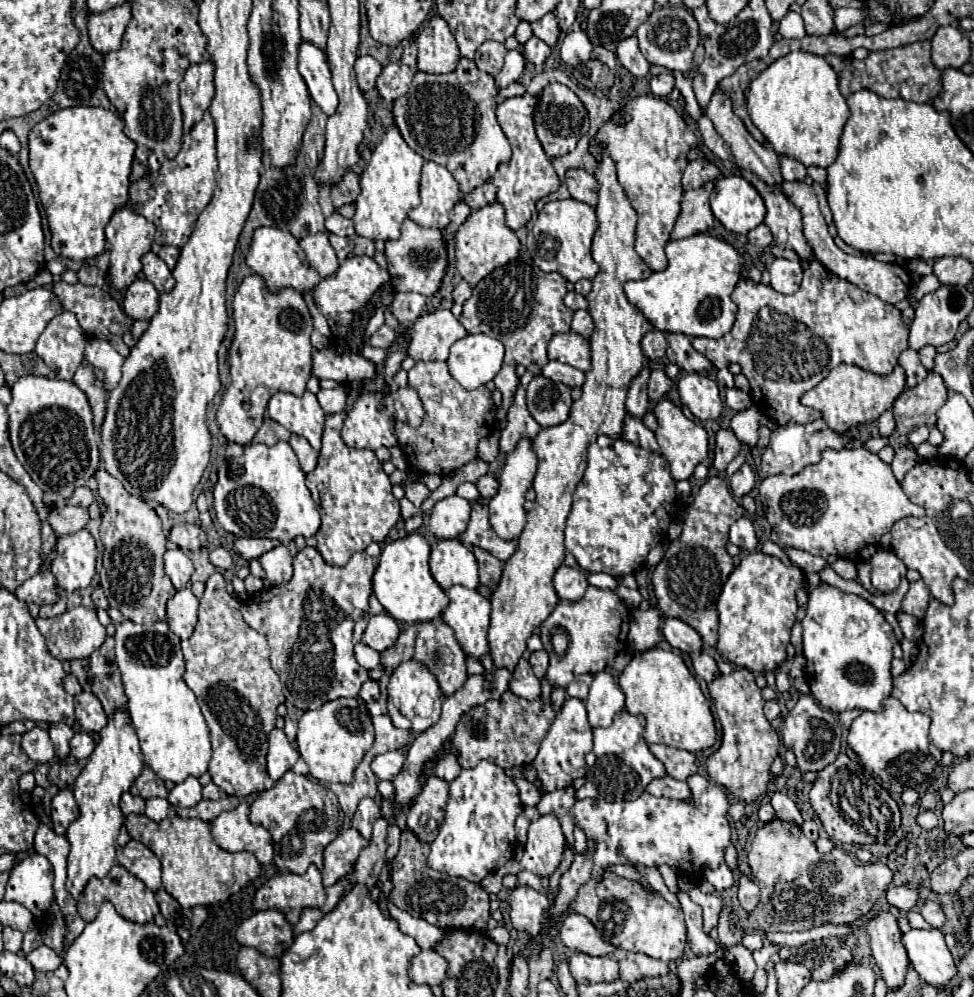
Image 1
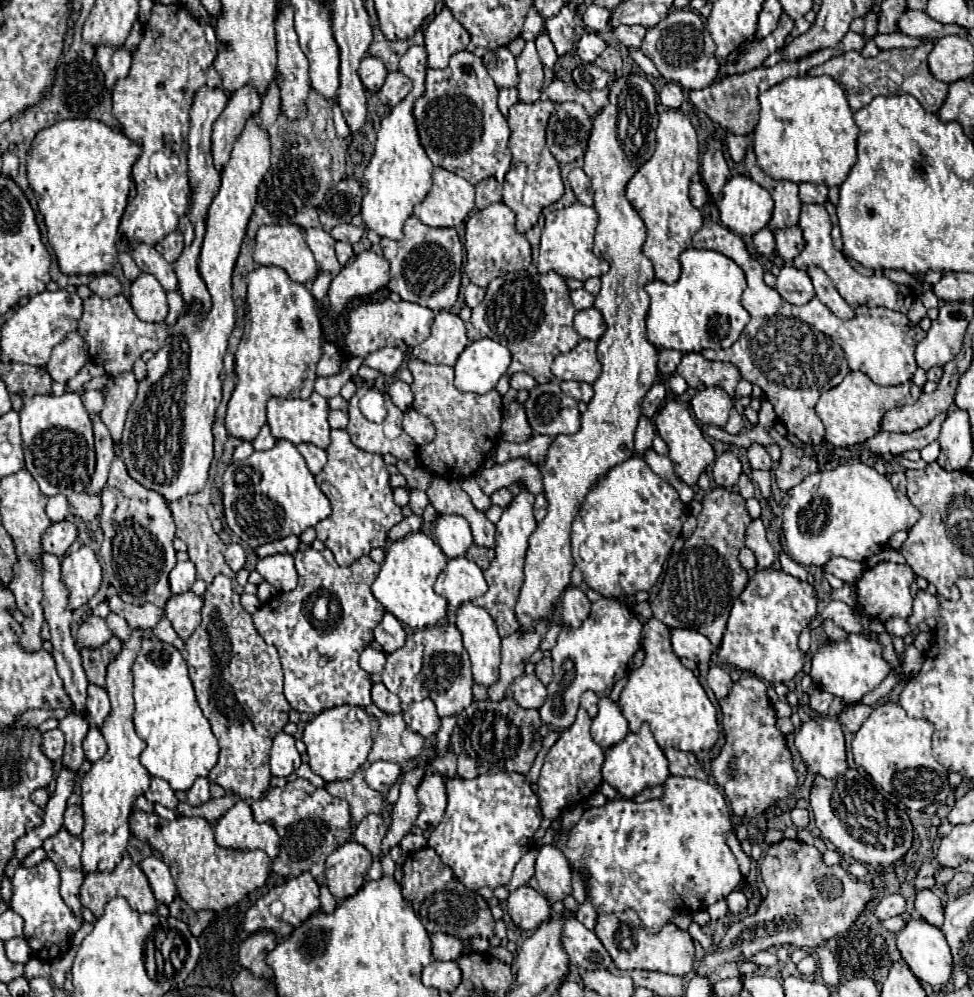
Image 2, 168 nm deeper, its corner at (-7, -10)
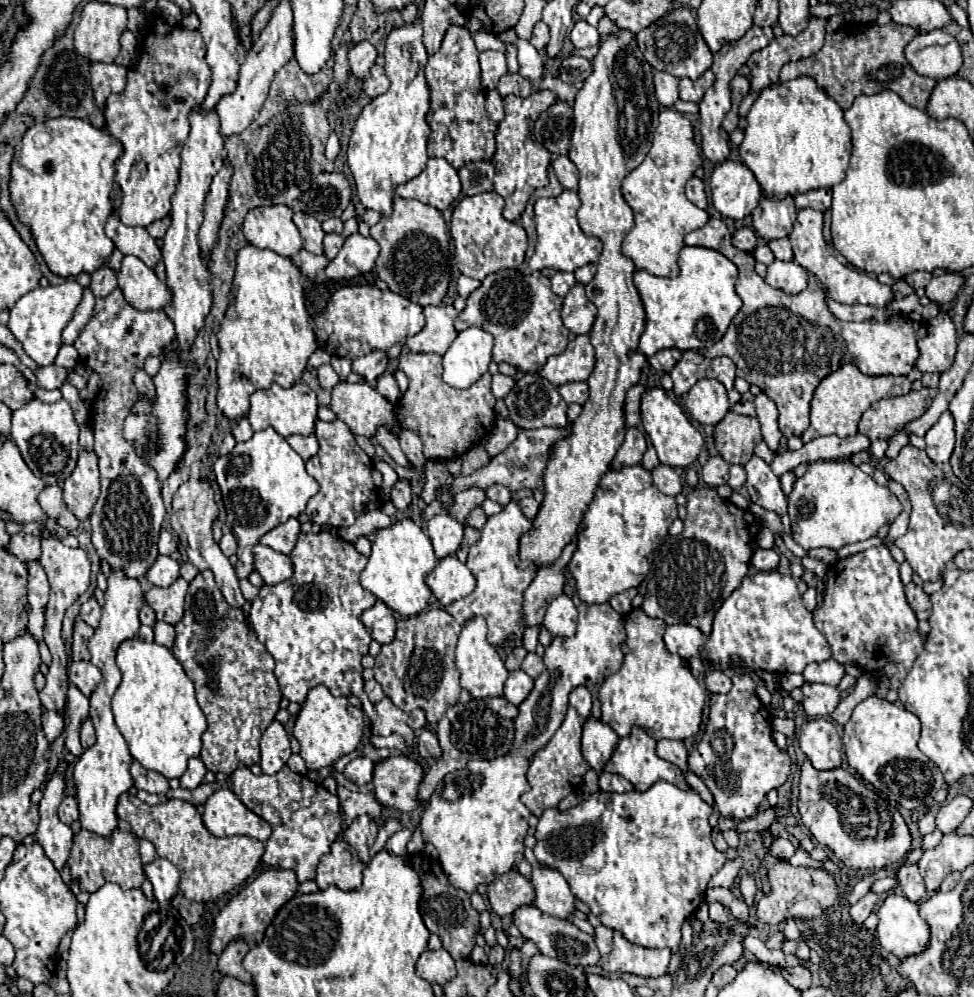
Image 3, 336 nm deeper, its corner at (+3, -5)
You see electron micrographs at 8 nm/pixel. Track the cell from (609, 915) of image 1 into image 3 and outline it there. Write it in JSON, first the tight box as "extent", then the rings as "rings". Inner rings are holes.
{"extent":[594,926,672,978],"rings":[[[598,926],[594,938],[600,950],[598,964],[606,972],[628,972],[642,978],[658,978],[664,976],[668,970],[668,962],[672,954],[668,948],[650,950],[636,946],[624,940],[620,932],[614,932],[606,926]]]}

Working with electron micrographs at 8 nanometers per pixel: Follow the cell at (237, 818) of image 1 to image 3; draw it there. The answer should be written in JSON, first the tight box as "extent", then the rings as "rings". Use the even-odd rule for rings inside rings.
{"extent":[204,788,272,842],"rings":[[[218,788],[204,802],[204,826],[214,836],[252,836],[266,842],[272,834],[270,824],[248,810],[230,788]]]}

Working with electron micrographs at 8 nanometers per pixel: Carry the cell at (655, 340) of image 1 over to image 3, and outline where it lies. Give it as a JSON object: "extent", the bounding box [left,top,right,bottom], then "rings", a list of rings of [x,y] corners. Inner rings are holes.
{"extent":[648,348,682,372],"rings":[[[668,348],[668,350],[660,350],[656,352],[652,358],[648,358],[648,362],[652,364],[654,370],[662,370],[662,372],[670,372],[674,368],[674,364],[682,358],[682,352],[676,348]]]}

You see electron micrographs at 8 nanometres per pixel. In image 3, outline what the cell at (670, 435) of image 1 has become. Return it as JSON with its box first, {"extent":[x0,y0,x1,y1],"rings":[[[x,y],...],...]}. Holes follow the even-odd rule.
{"extent":[640,388,704,468],"rings":[[[662,388],[644,390],[640,414],[642,414],[644,432],[648,434],[652,446],[656,448],[658,460],[662,464],[672,466],[672,468],[688,468],[698,458],[702,444],[704,444],[702,434],[690,424],[688,416],[682,412],[682,408],[672,398],[668,398],[668,394]]]}

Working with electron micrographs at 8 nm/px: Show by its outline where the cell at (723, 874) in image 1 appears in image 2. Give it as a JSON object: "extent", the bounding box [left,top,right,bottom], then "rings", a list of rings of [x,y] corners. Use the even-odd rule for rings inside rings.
{"extent":[726,891,748,915],"rings":[[[732,891],[732,893],[726,897],[726,901],[728,901],[728,909],[730,909],[732,913],[740,915],[740,913],[746,911],[748,899],[746,899],[746,895],[744,895],[742,891]]]}

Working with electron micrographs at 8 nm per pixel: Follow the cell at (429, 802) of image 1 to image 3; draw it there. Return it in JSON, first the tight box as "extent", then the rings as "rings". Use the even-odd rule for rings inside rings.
{"extent":[372,756,424,812],"rings":[[[388,756],[376,762],[372,776],[376,802],[400,812],[414,812],[420,808],[416,792],[424,770],[416,760],[408,756]]]}

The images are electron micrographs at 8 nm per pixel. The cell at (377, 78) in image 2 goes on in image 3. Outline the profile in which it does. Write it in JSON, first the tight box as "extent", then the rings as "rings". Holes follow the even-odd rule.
{"extent":[348,42,376,80],"rings":[[[358,42],[350,48],[348,52],[348,60],[350,60],[350,72],[364,80],[368,78],[368,72],[370,72],[370,66],[374,64],[376,60],[376,48],[370,44],[370,42]]]}

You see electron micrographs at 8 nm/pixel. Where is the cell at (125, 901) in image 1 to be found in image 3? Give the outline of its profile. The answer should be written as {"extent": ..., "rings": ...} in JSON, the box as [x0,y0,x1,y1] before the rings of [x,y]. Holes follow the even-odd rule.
{"extent":[68,828,146,892],"rings":[[[114,828],[108,838],[96,836],[88,830],[78,830],[74,834],[68,864],[72,870],[72,878],[80,878],[78,886],[88,892],[96,892],[104,884],[104,880],[116,882],[124,890],[140,888],[146,878],[144,866],[140,862],[140,854],[138,854],[138,838],[132,832],[122,832],[120,828]]]}

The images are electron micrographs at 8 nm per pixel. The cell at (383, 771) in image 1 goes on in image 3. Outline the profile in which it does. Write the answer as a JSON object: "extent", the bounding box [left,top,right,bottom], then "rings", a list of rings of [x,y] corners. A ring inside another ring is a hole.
{"extent":[344,756,374,786],"rings":[[[362,756],[362,758],[356,758],[346,764],[344,778],[358,786],[368,786],[372,782],[372,770],[374,770],[374,762],[370,758]]]}

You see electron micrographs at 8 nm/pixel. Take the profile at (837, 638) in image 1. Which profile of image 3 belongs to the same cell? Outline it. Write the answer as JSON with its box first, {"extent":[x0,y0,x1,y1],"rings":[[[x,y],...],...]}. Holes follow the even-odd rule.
{"extent":[802,660,844,686],"rings":[[[826,660],[822,664],[810,664],[804,668],[802,672],[804,680],[806,682],[820,682],[820,684],[832,684],[832,686],[838,686],[838,682],[842,680],[844,676],[844,666],[838,664],[836,660]]]}

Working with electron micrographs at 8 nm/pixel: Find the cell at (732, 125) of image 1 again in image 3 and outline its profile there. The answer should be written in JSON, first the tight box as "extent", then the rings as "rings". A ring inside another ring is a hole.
{"extent":[752,194,798,242],"rings":[[[764,194],[752,212],[754,230],[764,242],[786,238],[792,232],[796,214],[798,212],[792,196],[786,196],[784,200],[772,200]]]}

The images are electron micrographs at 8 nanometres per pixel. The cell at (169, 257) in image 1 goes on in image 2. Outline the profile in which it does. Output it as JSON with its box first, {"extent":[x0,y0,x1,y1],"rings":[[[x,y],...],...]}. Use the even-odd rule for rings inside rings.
{"extent":[162,231,184,263],"rings":[[[172,231],[164,241],[162,241],[162,247],[164,247],[164,259],[168,263],[174,263],[178,261],[178,257],[182,255],[182,249],[184,249],[184,239],[178,231]]]}

